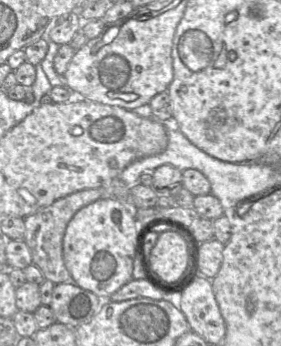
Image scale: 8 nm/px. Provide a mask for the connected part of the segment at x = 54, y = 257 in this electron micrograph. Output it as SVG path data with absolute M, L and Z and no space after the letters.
M104 188L81 190L55 201L24 219L26 229L24 241L30 248L33 264L41 270L46 280L54 284L73 282L63 260L63 238L67 225L78 210L104 196Z

